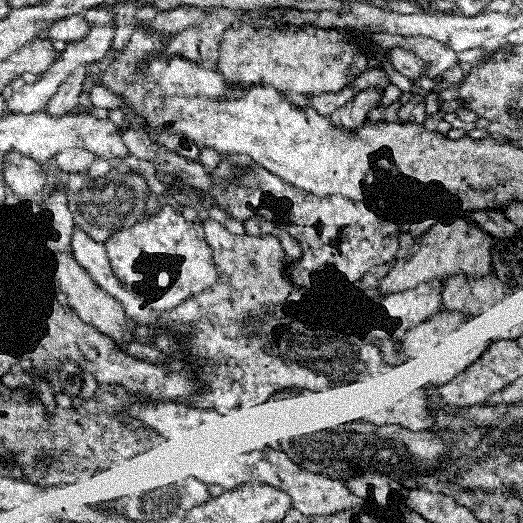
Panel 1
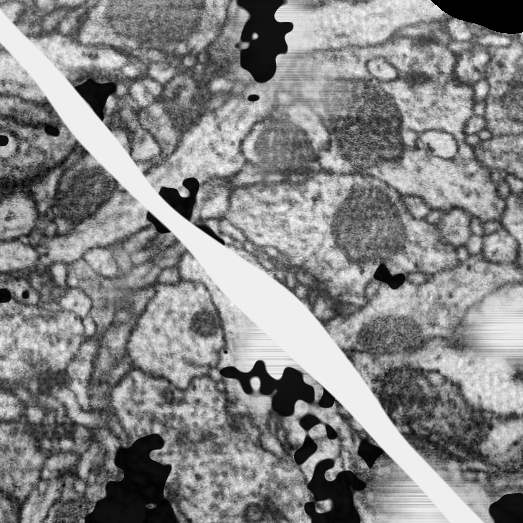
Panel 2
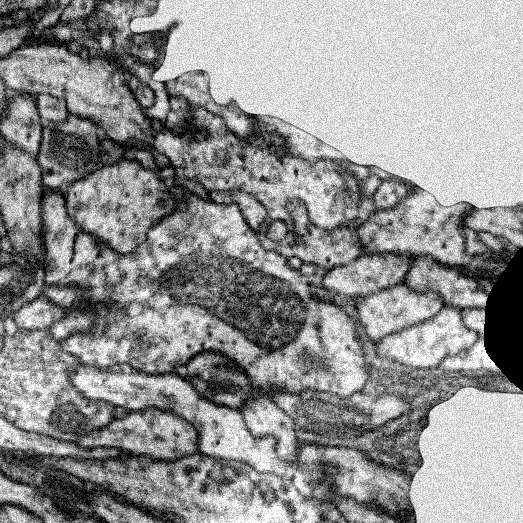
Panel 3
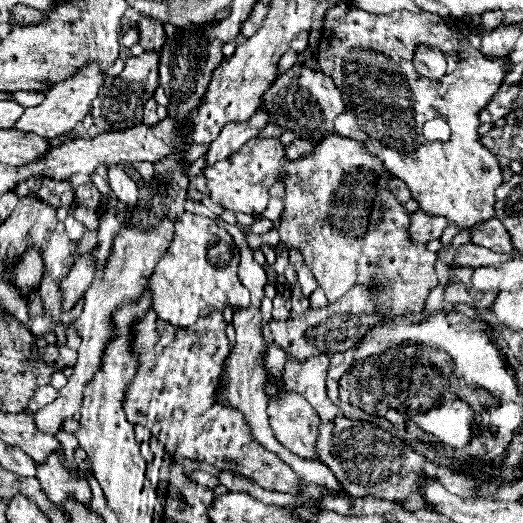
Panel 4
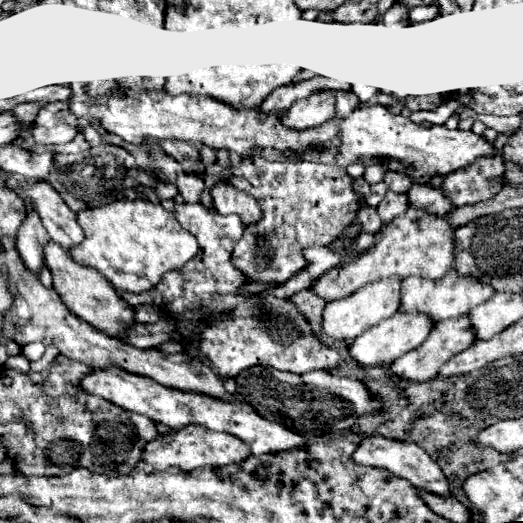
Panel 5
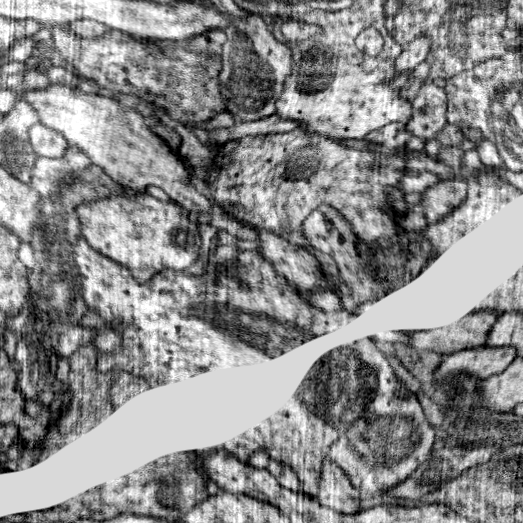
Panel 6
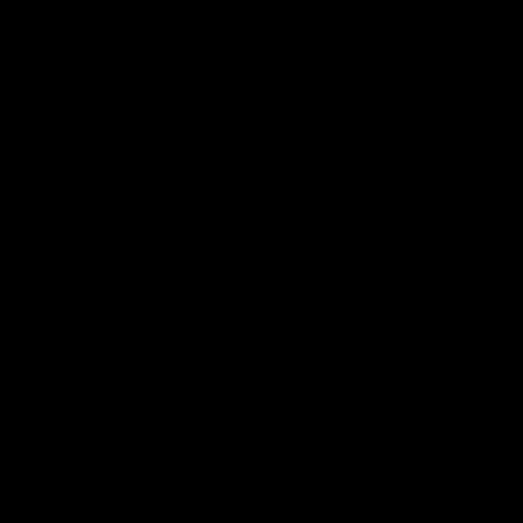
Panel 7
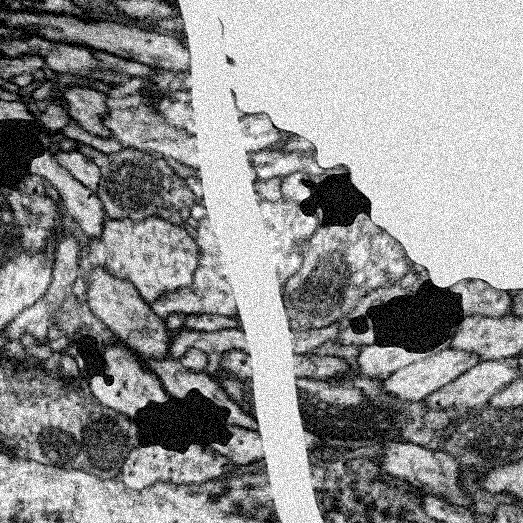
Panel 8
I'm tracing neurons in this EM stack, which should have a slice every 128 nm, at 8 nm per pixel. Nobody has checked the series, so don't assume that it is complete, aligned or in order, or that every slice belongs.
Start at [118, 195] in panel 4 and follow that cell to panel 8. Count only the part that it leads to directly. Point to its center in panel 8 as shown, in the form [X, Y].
[85, 102]

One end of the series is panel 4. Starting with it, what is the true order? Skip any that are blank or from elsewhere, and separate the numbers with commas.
4, 2, 6, 3, 1, 5, 8

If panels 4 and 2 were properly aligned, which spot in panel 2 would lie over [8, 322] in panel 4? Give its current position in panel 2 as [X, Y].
[12, 388]

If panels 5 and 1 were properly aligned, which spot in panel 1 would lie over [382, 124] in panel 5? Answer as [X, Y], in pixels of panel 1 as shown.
[406, 140]

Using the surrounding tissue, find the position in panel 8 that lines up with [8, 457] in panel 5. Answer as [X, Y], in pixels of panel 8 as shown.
[16, 444]

